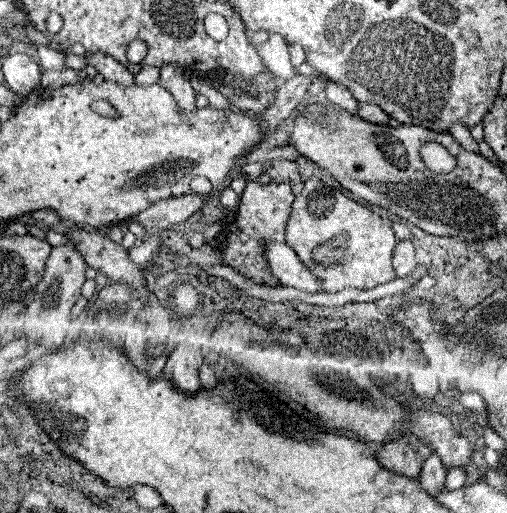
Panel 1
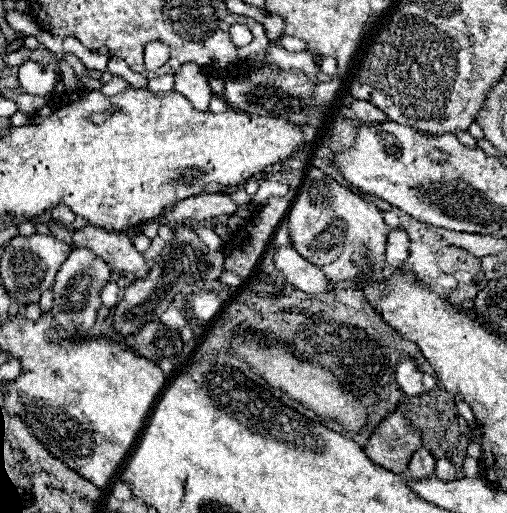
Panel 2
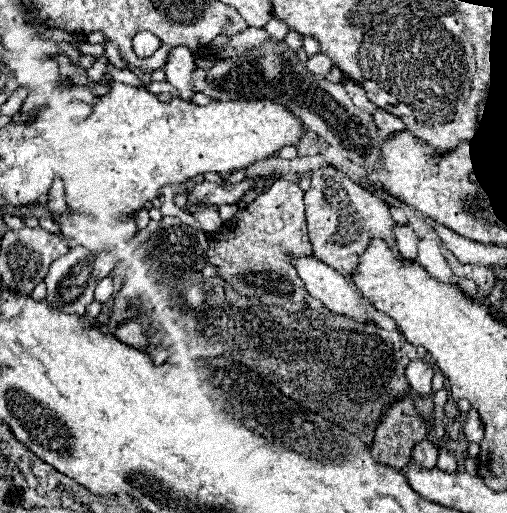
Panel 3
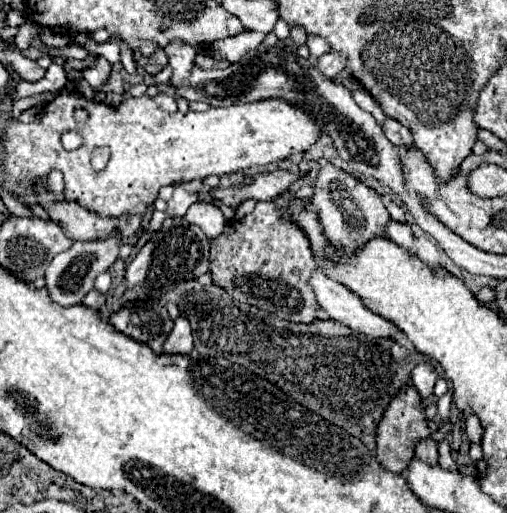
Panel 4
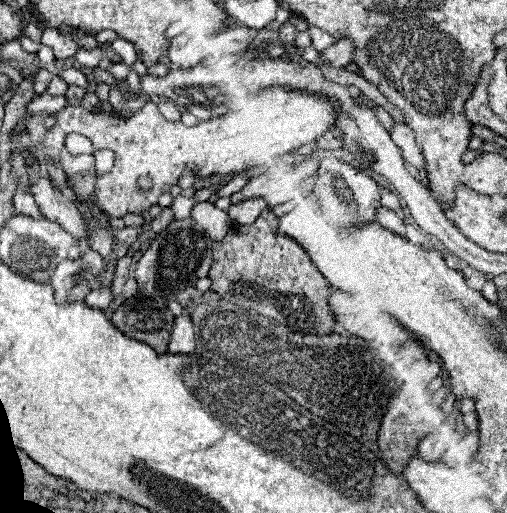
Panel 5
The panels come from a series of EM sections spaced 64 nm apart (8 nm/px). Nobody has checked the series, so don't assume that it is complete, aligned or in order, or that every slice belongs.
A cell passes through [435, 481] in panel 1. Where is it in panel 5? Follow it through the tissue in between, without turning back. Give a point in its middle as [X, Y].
[432, 446]

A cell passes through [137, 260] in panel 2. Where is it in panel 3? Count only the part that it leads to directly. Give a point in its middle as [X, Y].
[79, 230]

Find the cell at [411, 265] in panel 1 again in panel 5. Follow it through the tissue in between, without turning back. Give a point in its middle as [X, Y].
[387, 218]

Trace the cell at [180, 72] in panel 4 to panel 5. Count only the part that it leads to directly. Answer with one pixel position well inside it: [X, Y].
[185, 49]

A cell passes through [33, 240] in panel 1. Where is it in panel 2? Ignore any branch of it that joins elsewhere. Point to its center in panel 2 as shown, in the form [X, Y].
[29, 262]

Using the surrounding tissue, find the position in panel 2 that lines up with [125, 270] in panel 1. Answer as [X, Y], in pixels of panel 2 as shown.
[141, 276]

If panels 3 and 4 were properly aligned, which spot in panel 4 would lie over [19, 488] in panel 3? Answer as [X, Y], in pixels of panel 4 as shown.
[17, 483]

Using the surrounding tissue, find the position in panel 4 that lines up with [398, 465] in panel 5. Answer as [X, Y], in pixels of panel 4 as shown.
[395, 460]

